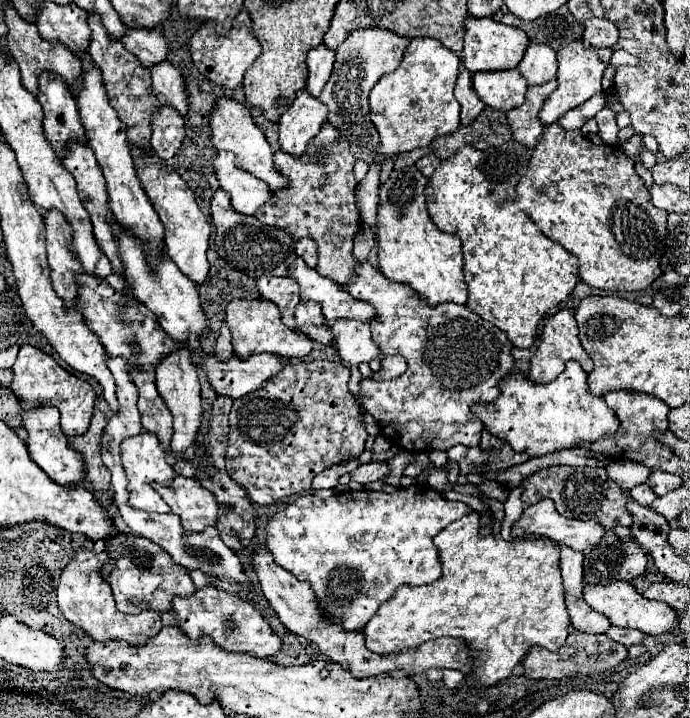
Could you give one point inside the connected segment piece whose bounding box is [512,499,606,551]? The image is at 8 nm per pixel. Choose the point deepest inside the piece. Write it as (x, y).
(541, 519)

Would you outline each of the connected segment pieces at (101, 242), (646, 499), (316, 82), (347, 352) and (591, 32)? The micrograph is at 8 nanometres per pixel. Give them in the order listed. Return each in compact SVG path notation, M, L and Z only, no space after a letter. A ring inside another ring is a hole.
M70 143L68 145L68 153L62 159L62 165L72 173L72 177L78 183L78 195L86 207L86 211L90 213L90 221L94 225L94 239L100 247L100 251L108 257L108 261L112 263L112 271L116 275L122 277L122 261L118 261L118 245L114 245L114 233L110 233L110 209L108 209L108 193L106 193L106 179L102 175L102 169L98 167L98 161L92 153L92 149L88 145L82 143Z
M648 483L636 485L634 489L630 489L630 495L632 495L632 499L634 499L636 503L640 503L640 505L644 505L644 507L648 507L648 505L656 499L656 495L654 495L654 491L650 489Z
M318 45L318 47L310 49L310 53L306 57L306 65L308 65L308 71L310 71L306 89L314 97L318 97L322 87L330 79L332 65L334 65L334 49L326 49L326 45Z
M340 319L332 325L332 331L336 335L336 349L338 355L346 365L360 365L370 363L378 357L380 349L372 339L370 325L362 321L346 321Z
M586 19L584 27L586 47L614 47L618 43L618 29L608 19Z

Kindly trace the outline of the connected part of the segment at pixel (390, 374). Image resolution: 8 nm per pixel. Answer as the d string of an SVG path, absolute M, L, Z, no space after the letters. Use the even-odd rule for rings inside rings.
M390 355L386 357L382 371L380 373L372 373L372 377L376 381L388 381L388 379L396 379L406 371L406 359L402 355Z

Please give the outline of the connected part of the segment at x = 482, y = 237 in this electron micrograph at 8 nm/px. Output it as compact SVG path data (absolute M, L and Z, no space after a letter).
M510 139L502 145L478 151L472 145L464 145L452 157L444 159L432 173L426 185L428 213L436 227L446 233L454 233L462 241L464 253L464 281L468 285L466 307L482 319L502 329L514 347L530 347L536 337L538 321L548 315L578 283L578 259L568 253L560 243L548 239L538 231L534 221L516 205L516 185L526 175L530 163L530 149Z

